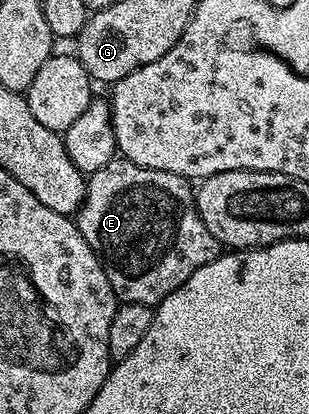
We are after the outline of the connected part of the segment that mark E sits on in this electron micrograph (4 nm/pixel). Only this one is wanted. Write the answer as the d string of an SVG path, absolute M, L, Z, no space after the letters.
M113 159L90 174L84 190L84 201L74 217L80 233L90 243L104 264L106 279L121 302L142 303L153 307L160 304L170 291L182 287L198 267L220 256L222 246L202 223L196 210L196 195L191 180L170 171L154 171L127 159Z

